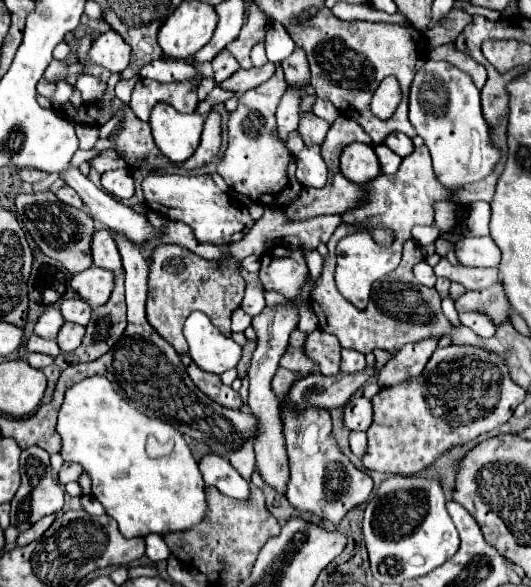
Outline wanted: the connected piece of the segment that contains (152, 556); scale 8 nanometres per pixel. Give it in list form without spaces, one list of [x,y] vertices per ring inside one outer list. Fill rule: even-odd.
[[[151,534],[151,536],[147,536],[145,540],[147,540],[147,556],[149,556],[149,560],[161,562],[161,560],[167,560],[167,558],[169,558],[169,548],[167,548],[167,544],[163,542],[161,536]]]

